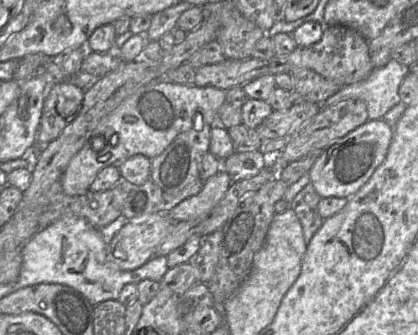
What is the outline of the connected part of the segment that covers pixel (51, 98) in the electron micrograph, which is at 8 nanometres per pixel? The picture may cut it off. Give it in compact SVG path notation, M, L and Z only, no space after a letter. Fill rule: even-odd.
M61 81L51 85L44 99L37 143L45 146L55 140L79 111L84 89Z

